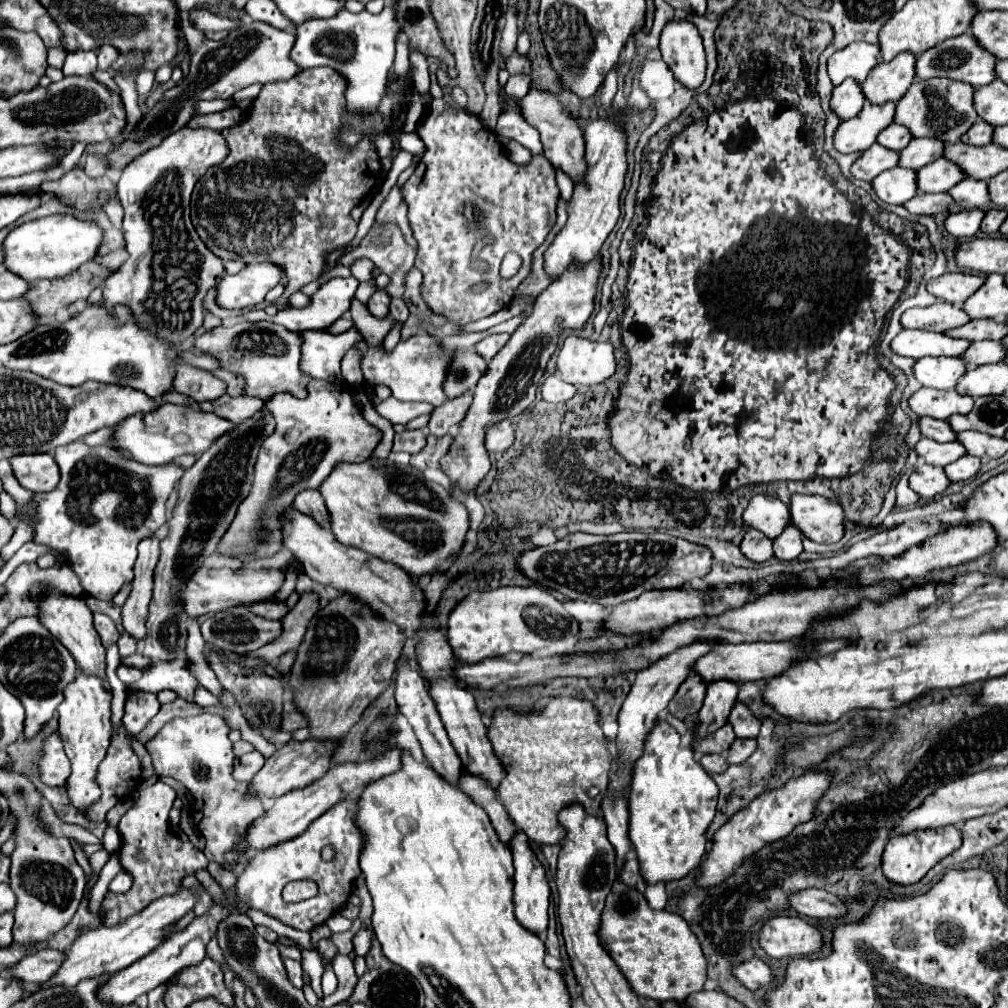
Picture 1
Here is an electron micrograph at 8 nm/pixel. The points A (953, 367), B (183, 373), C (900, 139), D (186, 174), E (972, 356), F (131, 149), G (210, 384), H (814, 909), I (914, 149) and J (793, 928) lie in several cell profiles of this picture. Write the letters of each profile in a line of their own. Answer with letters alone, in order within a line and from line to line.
A
B G
C
D
E
F
H
I
J

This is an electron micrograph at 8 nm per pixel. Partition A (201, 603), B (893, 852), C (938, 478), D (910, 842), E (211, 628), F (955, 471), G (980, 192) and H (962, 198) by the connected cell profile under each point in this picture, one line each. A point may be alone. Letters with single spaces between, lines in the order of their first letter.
A
B D
C
E
F
G H

